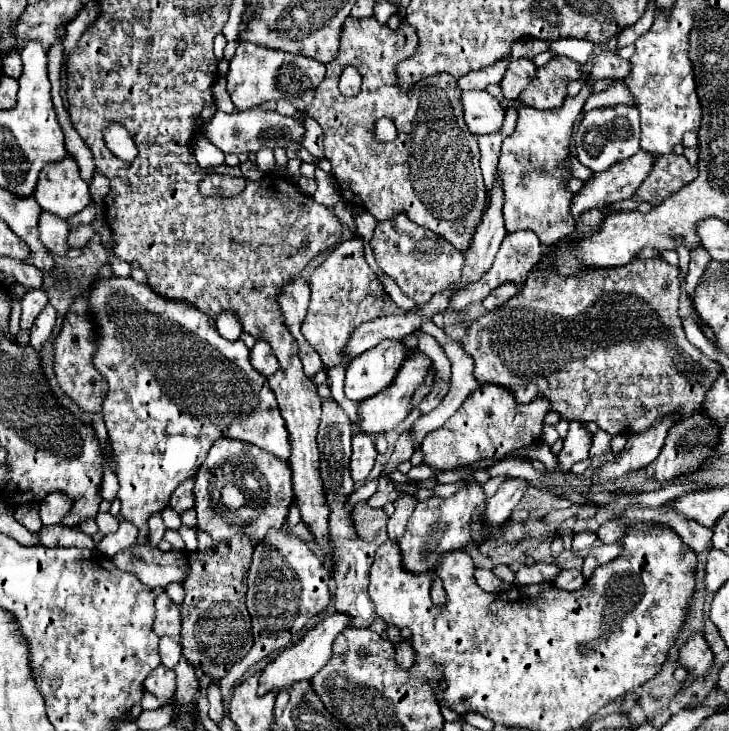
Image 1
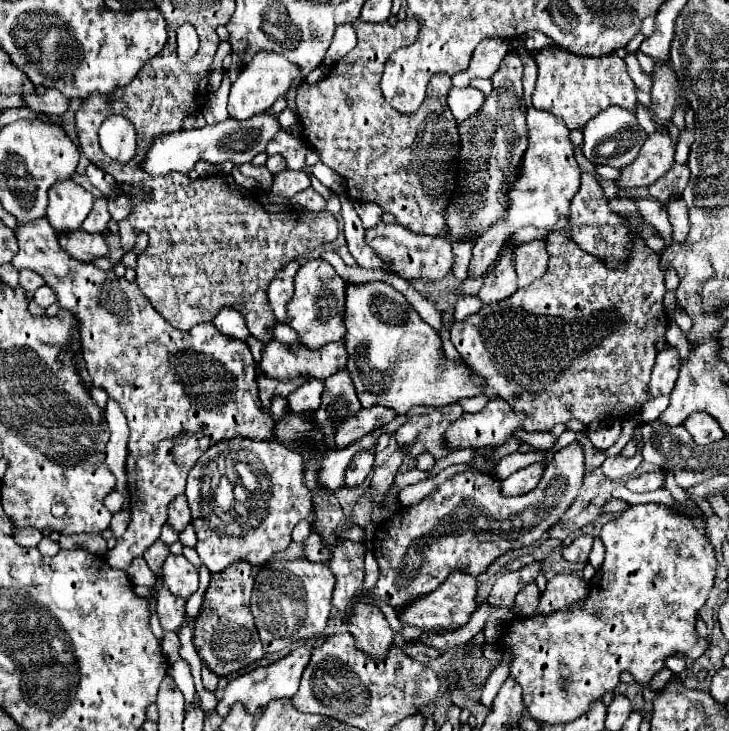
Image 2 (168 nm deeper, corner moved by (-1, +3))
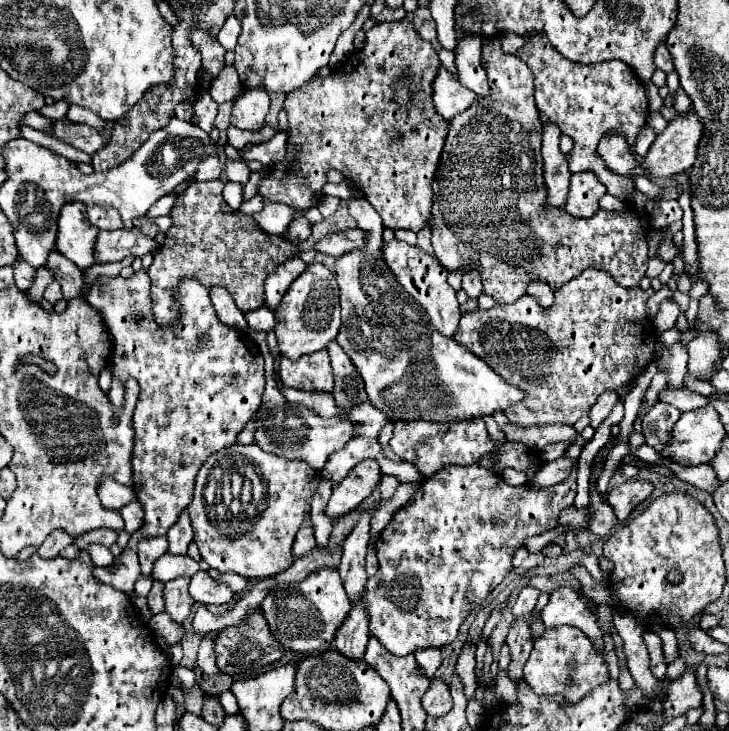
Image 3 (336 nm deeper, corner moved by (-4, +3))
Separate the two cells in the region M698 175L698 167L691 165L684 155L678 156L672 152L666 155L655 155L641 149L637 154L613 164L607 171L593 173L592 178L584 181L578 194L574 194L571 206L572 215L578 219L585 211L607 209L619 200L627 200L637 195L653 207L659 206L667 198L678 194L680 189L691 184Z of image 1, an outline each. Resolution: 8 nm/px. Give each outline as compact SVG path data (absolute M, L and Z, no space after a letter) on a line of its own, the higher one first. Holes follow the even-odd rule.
M641 149L637 154L613 164L607 171L593 173L592 178L584 181L584 185L578 194L574 194L574 200L571 206L572 215L578 219L585 211L594 209L607 209L611 204L619 202L619 200L627 200L632 198L638 192L639 186L644 184L644 180L648 178L653 170L656 155Z
M672 152L656 155L653 170L636 195L653 207L659 206L667 198L678 194L680 189L691 184L698 175L698 167L691 165L684 155Z

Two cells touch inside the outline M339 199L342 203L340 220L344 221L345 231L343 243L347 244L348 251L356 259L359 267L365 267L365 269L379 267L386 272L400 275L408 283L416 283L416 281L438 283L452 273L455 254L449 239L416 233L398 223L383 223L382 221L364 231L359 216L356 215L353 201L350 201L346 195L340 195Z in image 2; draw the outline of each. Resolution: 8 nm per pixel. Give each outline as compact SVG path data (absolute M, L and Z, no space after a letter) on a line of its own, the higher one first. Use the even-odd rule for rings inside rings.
M340 195L339 199L342 203L340 220L344 221L345 231L343 243L347 244L348 251L356 259L356 263L365 269L379 267L386 272L391 272L390 267L383 262L383 258L379 258L377 253L366 243L363 225L359 221L359 216L356 215L353 201L350 201L346 195Z
M383 223L364 231L364 239L379 258L390 267L391 272L400 275L408 283L438 283L450 275L454 268L455 254L449 239L431 237L431 235L416 233L398 223Z

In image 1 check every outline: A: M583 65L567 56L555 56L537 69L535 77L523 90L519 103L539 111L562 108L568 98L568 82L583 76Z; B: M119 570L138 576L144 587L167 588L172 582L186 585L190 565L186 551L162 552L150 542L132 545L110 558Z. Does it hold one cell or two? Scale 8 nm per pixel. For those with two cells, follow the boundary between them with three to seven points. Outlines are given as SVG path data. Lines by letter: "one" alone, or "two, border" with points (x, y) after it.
A: one
B: one

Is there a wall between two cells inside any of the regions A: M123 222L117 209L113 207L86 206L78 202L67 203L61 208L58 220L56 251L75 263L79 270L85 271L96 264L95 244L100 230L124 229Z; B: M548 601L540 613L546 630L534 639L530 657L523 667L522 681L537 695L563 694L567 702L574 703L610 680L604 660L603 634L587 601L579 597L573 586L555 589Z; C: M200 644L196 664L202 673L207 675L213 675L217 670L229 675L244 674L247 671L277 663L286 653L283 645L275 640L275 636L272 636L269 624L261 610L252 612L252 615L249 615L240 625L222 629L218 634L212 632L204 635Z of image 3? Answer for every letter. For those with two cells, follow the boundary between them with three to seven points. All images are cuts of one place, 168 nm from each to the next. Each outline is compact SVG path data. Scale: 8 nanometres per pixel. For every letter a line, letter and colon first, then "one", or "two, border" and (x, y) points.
A: two, border (87, 206), (85, 210), (87, 218), (100, 229)
B: two, border (546, 629), (561, 624), (574, 626), (590, 638), (596, 651), (602, 651)
C: two, border (216, 634), (214, 651), (215, 663), (218, 669)

